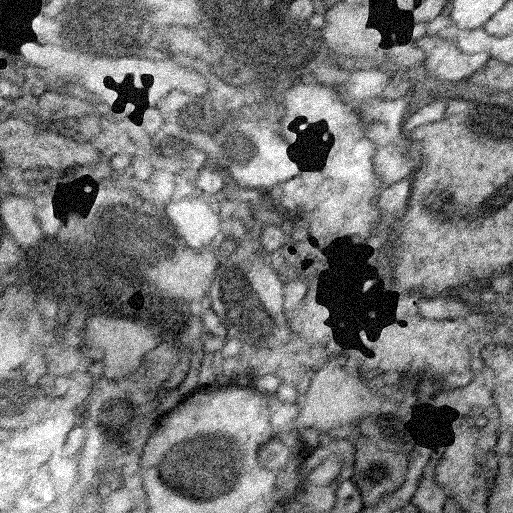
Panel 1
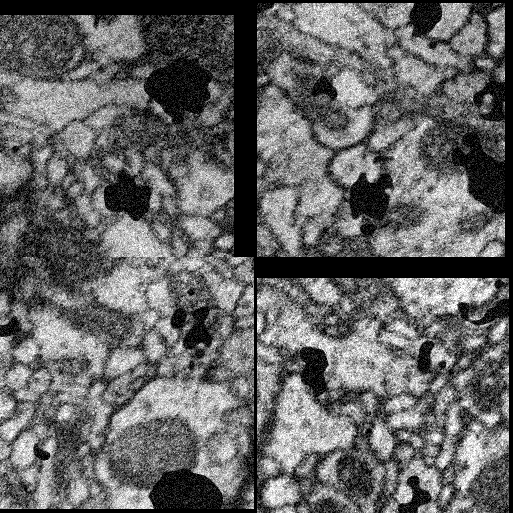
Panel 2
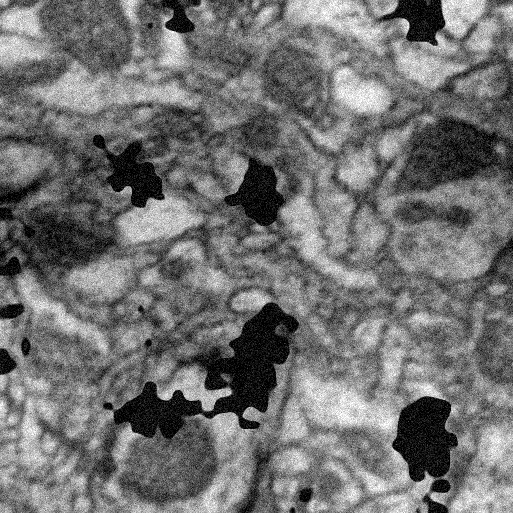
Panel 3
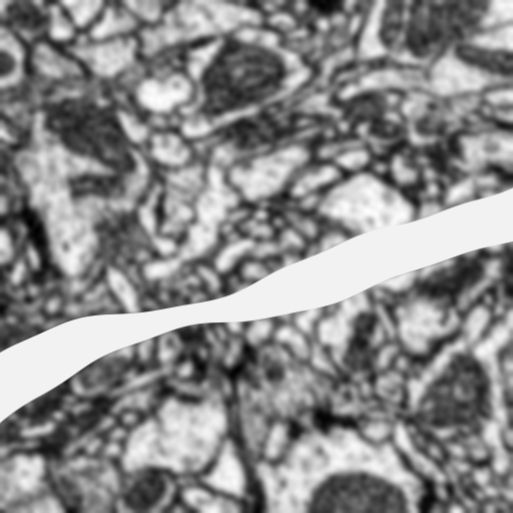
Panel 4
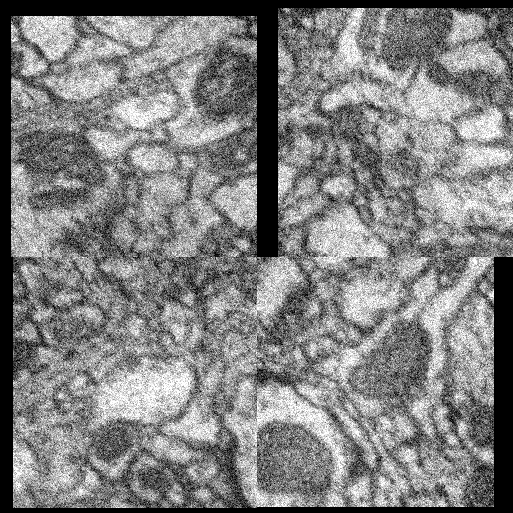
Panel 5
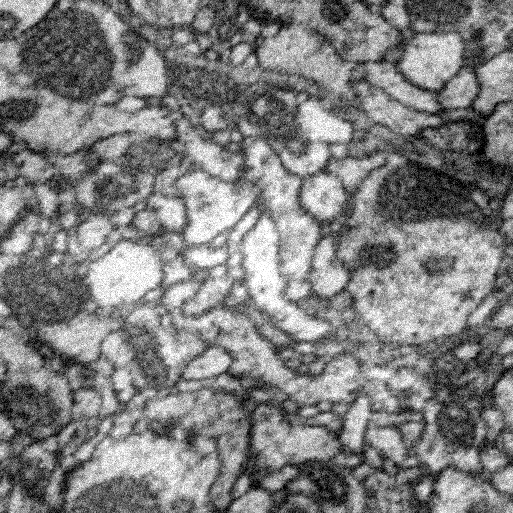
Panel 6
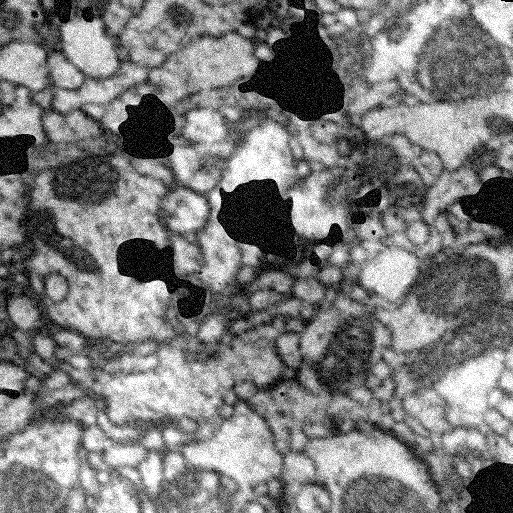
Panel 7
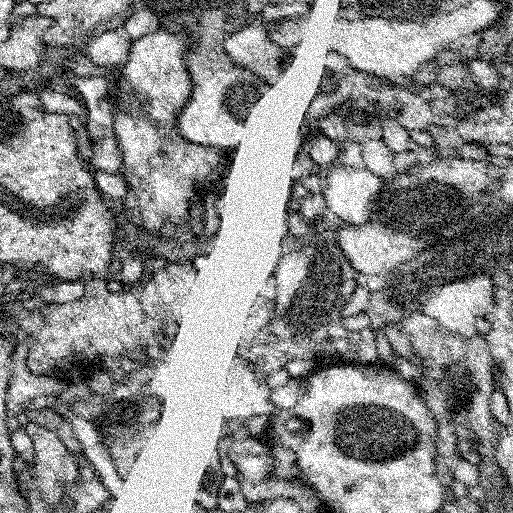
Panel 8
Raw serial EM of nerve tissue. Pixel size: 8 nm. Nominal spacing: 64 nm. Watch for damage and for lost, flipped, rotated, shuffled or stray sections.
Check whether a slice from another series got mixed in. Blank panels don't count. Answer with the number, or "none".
none

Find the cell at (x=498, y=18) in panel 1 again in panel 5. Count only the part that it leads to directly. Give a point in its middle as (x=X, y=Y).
(x=32, y=67)

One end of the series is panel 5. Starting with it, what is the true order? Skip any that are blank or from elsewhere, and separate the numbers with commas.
5, 4, 3, 6, 2, 7, 1, 8

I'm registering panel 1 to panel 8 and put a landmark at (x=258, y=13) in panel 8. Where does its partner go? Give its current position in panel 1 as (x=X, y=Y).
(x=211, y=66)

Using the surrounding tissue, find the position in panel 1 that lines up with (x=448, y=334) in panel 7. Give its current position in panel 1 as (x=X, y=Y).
(x=147, y=287)

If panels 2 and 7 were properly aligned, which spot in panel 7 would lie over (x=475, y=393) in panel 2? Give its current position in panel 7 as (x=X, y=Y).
(x=60, y=410)

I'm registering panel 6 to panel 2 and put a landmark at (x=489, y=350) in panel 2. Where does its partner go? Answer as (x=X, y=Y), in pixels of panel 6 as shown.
(x=467, y=382)

